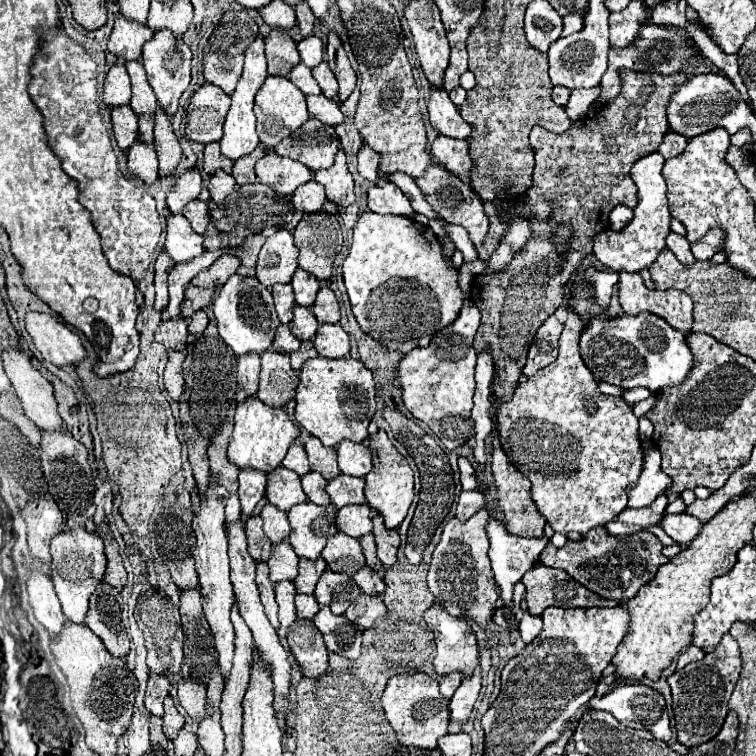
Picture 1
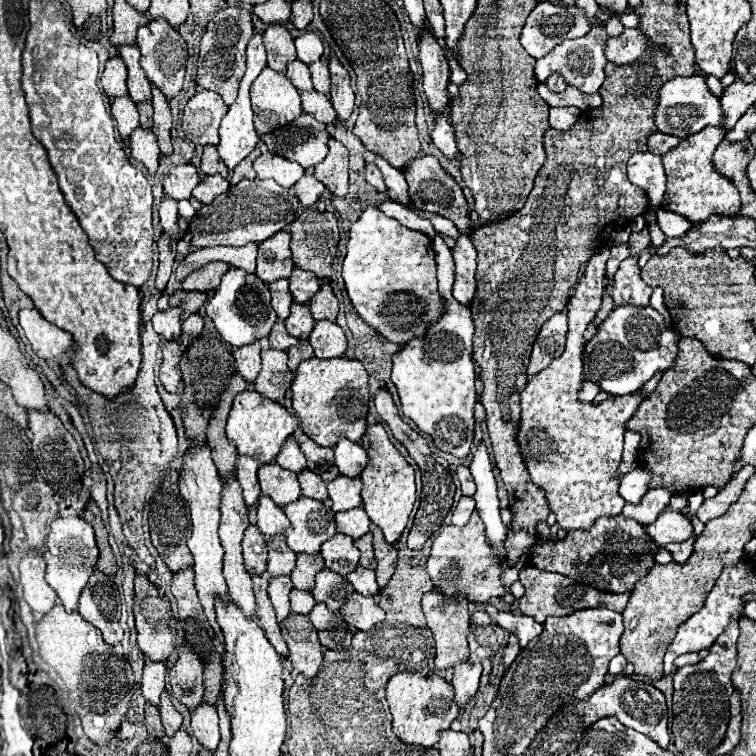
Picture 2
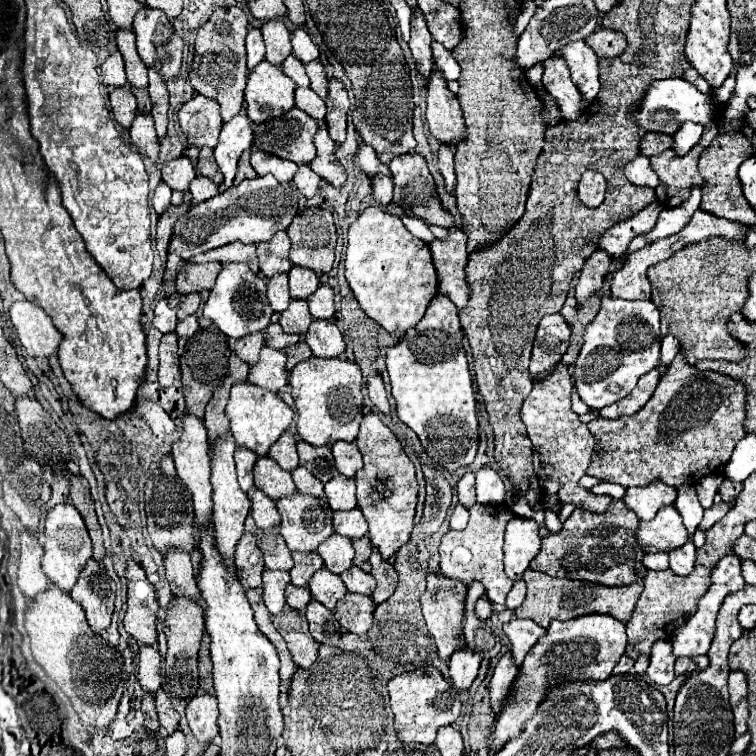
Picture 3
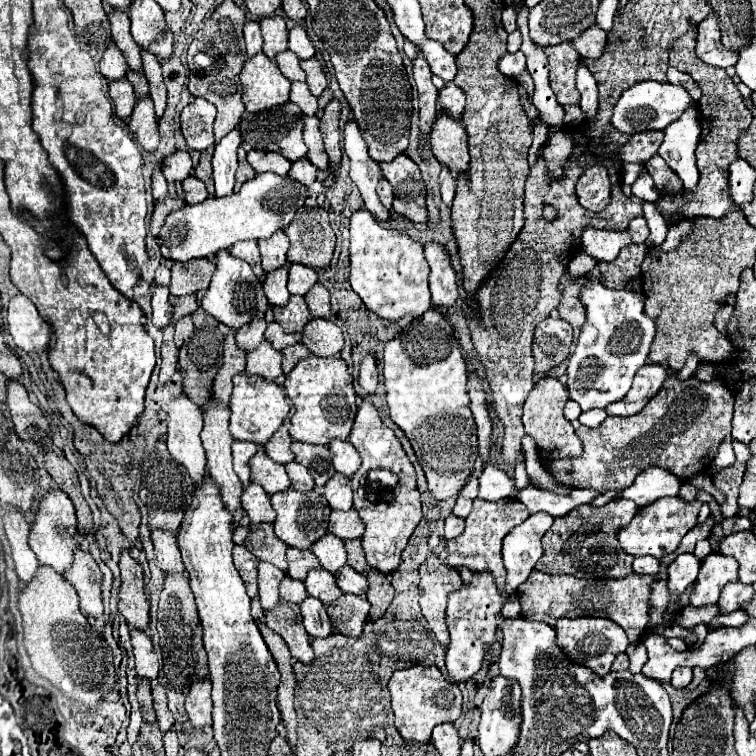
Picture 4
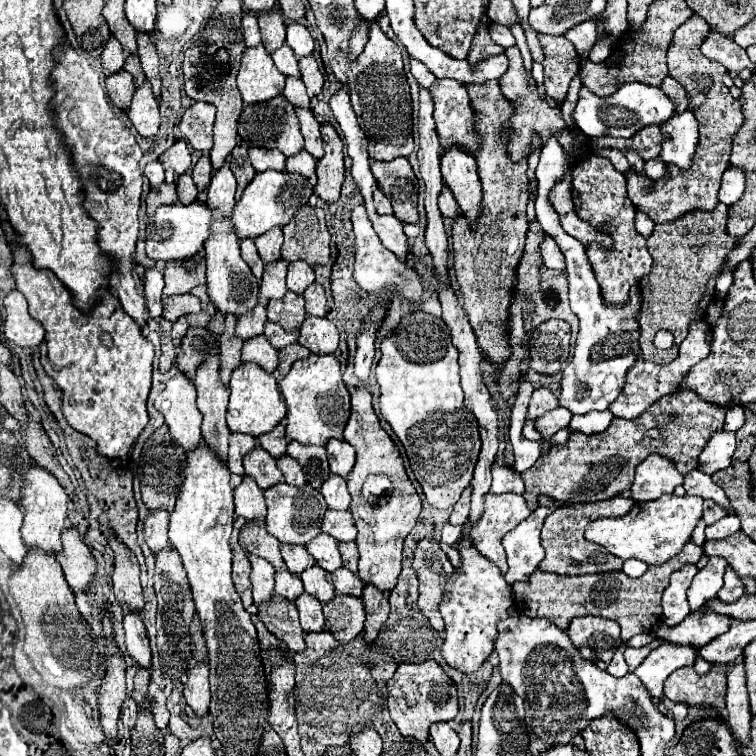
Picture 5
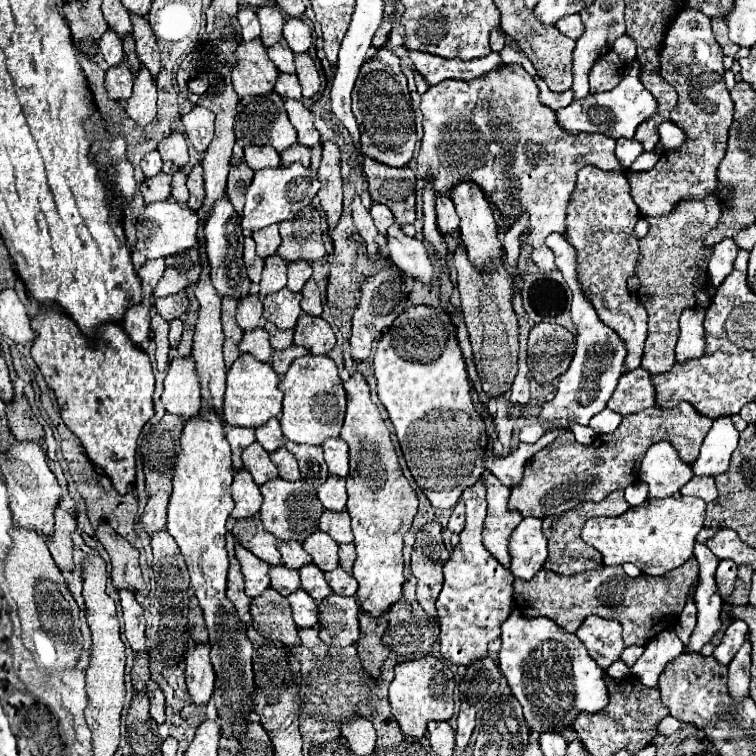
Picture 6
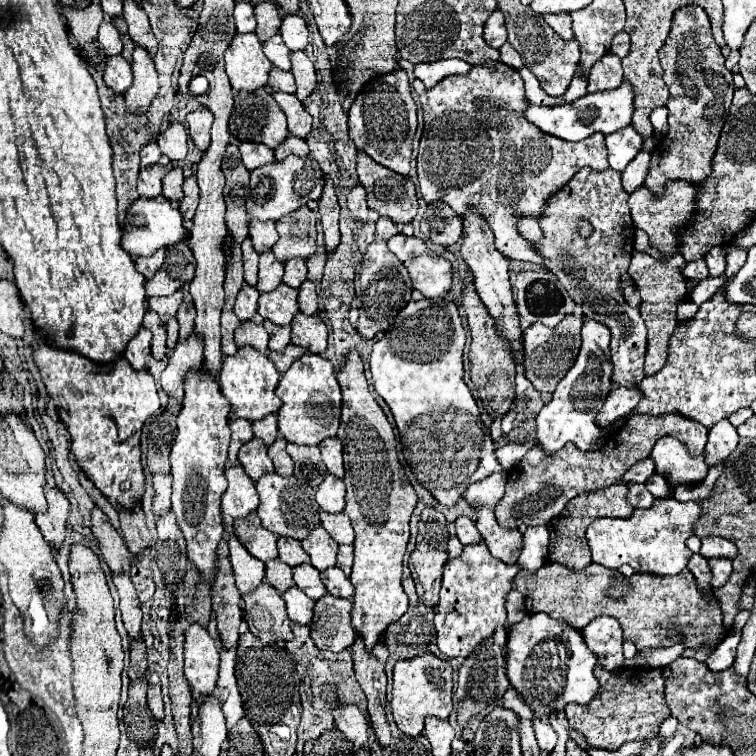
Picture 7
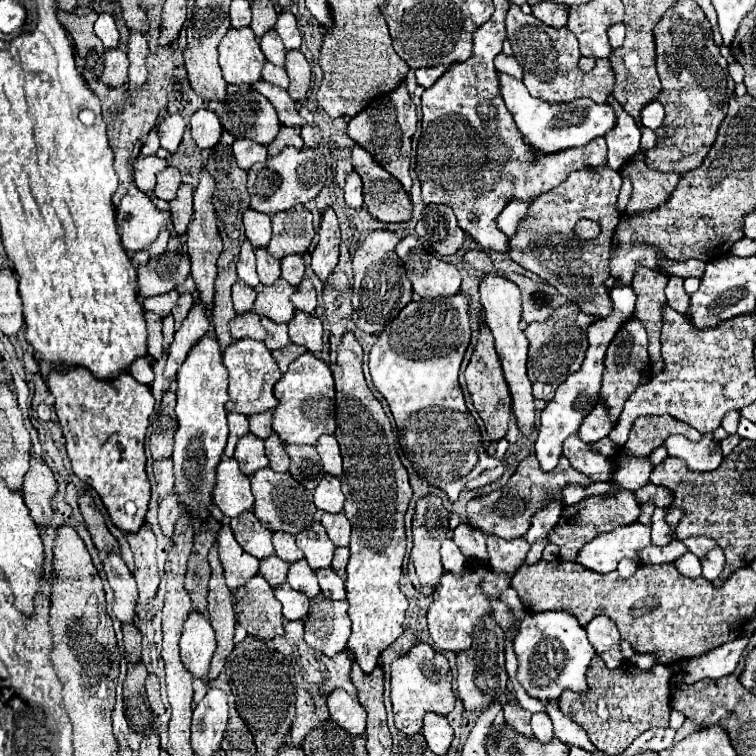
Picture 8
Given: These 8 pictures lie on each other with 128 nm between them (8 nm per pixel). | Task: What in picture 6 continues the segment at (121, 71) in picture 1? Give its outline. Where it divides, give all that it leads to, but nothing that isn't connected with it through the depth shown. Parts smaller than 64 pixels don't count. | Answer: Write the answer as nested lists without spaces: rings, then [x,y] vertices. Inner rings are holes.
[[[108,30],[102,40],[100,40],[100,50],[104,54],[104,60],[108,62],[108,66],[116,66],[122,62],[124,52],[122,52],[122,40],[116,36],[114,30]]]

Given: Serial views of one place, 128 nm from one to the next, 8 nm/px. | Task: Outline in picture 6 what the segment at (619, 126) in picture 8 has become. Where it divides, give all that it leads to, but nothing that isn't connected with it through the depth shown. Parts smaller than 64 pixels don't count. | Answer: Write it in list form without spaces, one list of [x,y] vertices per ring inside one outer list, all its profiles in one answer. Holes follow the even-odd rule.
[[[620,138],[620,140],[616,140],[616,156],[618,156],[618,160],[620,160],[620,164],[624,166],[624,168],[630,168],[632,164],[634,164],[634,160],[642,154],[644,150],[642,150],[642,144],[638,144],[636,140],[626,140],[626,138]]]

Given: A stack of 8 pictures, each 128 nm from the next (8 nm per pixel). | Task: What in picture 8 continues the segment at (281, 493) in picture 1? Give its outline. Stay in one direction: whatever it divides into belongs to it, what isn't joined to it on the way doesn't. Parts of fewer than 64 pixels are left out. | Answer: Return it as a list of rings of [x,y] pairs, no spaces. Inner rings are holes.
[[[246,434],[244,438],[238,440],[234,458],[238,460],[240,470],[246,476],[252,476],[256,470],[270,464],[266,458],[266,452],[264,452],[264,442],[260,438],[256,438],[254,434]]]

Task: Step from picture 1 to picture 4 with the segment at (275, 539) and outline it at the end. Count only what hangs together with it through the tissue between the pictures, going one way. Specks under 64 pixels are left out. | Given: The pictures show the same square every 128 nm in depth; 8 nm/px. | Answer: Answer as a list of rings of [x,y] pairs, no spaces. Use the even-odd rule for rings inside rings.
[[[250,484],[248,488],[244,488],[242,508],[246,510],[252,524],[276,520],[276,512],[270,504],[270,496],[264,492],[264,488],[260,484]]]

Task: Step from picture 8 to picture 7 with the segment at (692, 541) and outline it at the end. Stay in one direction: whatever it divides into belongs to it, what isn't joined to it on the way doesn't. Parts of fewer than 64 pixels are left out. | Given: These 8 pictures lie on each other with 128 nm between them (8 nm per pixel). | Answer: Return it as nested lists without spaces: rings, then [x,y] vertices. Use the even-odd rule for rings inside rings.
[[[706,536],[702,538],[702,548],[700,548],[702,556],[714,558],[714,556],[726,556],[728,560],[734,560],[738,556],[738,548],[734,542],[726,540],[726,538],[716,538],[716,536]]]

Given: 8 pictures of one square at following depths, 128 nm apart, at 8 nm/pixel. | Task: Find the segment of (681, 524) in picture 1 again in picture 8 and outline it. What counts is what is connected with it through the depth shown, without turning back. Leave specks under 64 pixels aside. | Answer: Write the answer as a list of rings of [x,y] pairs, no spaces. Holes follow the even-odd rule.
[[[668,506],[668,508],[666,508],[666,524],[670,526],[672,532],[676,532],[678,522],[680,522],[682,516],[684,516],[684,510],[682,510],[682,508],[676,508],[676,506]],[[632,522],[624,526],[616,526],[612,532],[600,532],[594,540],[590,540],[576,556],[576,562],[594,572],[612,572],[616,570],[622,558],[632,558],[640,564],[638,550],[652,546],[650,538],[652,526]]]

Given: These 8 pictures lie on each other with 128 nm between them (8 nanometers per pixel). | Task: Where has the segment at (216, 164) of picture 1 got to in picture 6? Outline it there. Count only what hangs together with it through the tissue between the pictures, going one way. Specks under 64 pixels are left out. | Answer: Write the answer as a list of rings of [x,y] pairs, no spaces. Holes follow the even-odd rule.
[[[196,164],[192,172],[188,174],[188,190],[190,190],[188,208],[192,210],[200,210],[204,204],[204,178],[202,176],[204,176],[202,164]]]

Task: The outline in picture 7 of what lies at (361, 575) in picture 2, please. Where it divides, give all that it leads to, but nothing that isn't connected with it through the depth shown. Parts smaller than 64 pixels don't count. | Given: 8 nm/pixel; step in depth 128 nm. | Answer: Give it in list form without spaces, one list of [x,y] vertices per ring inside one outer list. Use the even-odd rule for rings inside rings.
[[[328,568],[322,572],[322,582],[328,588],[328,592],[332,596],[340,596],[340,598],[350,598],[354,594],[354,586],[350,584],[350,580],[346,578],[346,574],[340,568]]]

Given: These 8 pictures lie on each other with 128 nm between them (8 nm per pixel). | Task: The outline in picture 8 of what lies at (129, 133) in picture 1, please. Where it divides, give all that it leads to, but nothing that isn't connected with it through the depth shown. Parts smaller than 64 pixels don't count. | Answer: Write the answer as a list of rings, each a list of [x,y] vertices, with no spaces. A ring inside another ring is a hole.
[[[116,48],[116,50],[106,50],[104,54],[106,58],[106,66],[102,72],[102,80],[104,84],[116,88],[128,82],[128,56],[124,50]]]

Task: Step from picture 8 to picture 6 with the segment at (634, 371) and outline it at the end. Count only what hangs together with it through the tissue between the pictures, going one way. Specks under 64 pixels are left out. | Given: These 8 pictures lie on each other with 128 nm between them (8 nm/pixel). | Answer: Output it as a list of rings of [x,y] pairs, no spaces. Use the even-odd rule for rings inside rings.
[[[584,166],[578,172],[576,188],[568,204],[568,242],[578,250],[578,272],[586,296],[594,304],[598,318],[614,328],[626,342],[626,370],[640,366],[646,340],[646,310],[628,292],[628,278],[636,276],[640,262],[640,238],[634,232],[640,212],[630,196],[630,184],[622,170],[604,172],[596,166]]]

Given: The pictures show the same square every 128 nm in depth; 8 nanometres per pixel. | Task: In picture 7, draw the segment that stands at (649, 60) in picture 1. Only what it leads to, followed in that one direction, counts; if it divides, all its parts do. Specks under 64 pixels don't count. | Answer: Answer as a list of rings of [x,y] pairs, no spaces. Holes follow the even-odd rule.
[[[548,14],[548,16],[544,16],[544,20],[554,28],[554,32],[558,34],[558,36],[562,36],[564,40],[570,40],[570,38],[574,38],[574,32],[572,32],[572,18],[570,18],[570,14]]]

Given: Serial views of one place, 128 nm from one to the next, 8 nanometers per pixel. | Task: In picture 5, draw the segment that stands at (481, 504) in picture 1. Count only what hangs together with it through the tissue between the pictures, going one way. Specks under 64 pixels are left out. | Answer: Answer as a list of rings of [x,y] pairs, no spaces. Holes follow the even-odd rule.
[[[446,522],[446,524],[442,526],[442,532],[440,532],[440,540],[442,540],[444,544],[450,544],[450,546],[454,546],[454,544],[458,542],[460,534],[462,534],[462,526],[454,526],[454,524]]]

